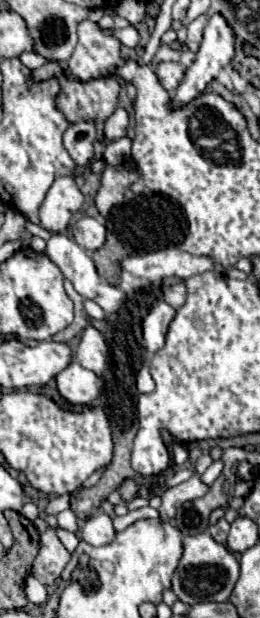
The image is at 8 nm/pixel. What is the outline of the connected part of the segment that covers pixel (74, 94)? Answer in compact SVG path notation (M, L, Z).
M46 63L38 69L32 69L30 79L32 79L32 83L58 79L60 81L60 95L56 99L58 111L64 113L68 123L92 121L96 127L96 141L102 143L106 139L104 137L104 123L114 113L114 109L118 107L118 99L120 99L120 83L116 81L116 77L108 75L108 77L98 77L98 79L90 79L90 81L78 81L78 79L70 79L60 63Z

